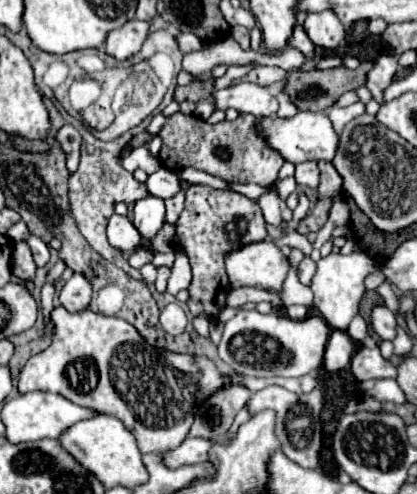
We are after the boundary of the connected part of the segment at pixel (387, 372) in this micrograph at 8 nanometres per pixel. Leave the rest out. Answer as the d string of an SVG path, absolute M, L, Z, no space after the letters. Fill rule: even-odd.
M362 346L354 356L352 356L352 374L356 380L382 380L382 378L396 378L396 366L386 360L378 346L366 348Z

